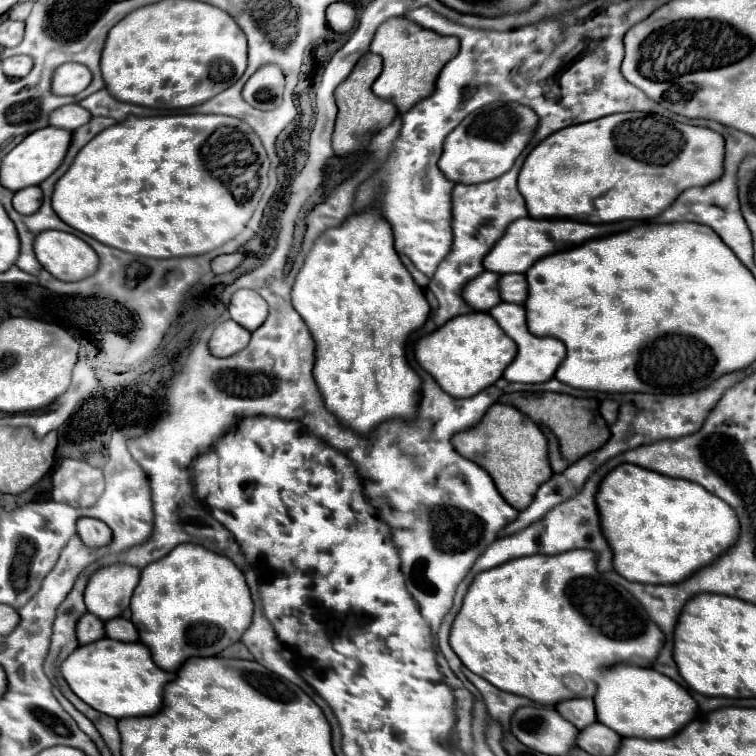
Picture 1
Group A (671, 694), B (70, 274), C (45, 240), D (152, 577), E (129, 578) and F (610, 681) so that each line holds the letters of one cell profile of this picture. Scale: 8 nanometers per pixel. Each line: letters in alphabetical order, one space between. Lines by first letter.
A F
B C
D
E

